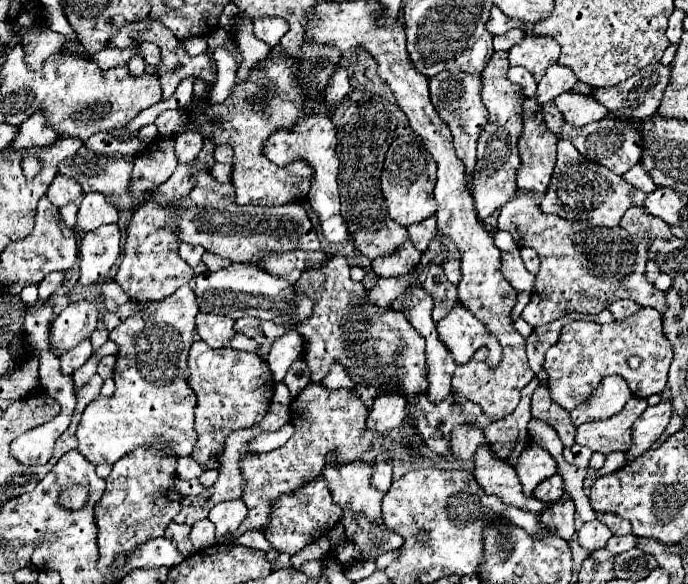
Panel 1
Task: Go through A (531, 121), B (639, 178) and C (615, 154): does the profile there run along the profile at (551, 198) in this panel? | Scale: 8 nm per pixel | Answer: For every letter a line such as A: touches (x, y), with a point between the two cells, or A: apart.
A: touches (553, 167)
B: touches (633, 185)
C: touches (588, 158)

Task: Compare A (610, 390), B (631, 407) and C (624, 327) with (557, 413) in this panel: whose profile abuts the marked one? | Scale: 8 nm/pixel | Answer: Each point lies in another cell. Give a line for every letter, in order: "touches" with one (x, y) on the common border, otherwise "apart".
A: touches (572, 420)
B: touches (574, 435)
C: touches (553, 400)

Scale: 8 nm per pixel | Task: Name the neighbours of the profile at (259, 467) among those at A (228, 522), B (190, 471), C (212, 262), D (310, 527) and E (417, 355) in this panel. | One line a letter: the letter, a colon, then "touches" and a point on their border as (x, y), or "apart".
A: touches (241, 521)
B: apart
C: apart
D: touches (288, 493)
E: touches (357, 396)

